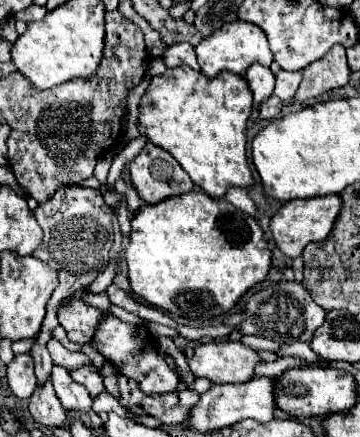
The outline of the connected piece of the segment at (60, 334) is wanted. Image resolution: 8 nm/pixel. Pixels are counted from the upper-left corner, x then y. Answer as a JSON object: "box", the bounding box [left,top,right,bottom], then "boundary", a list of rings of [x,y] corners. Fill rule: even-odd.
{"box":[52,326,81,352],"boundary":[[[57,326],[55,330],[53,330],[52,335],[55,339],[57,339],[65,348],[72,352],[78,352],[81,349],[81,346],[73,343],[67,338],[66,332],[62,326]]]}

